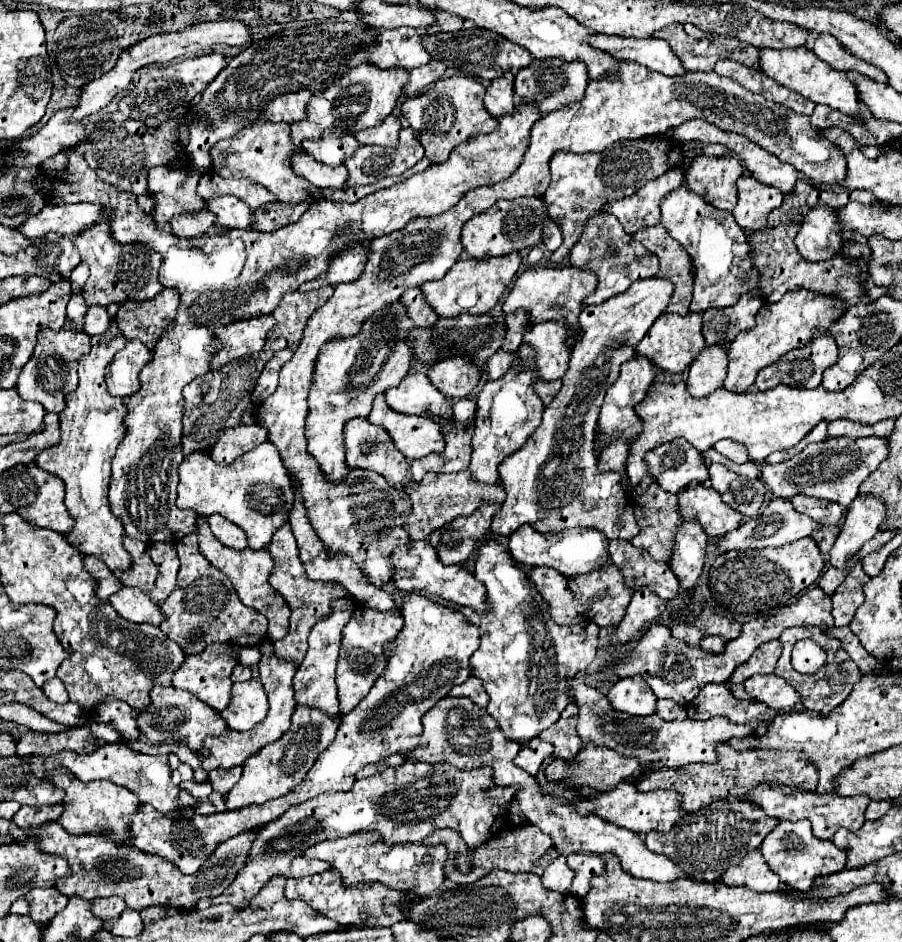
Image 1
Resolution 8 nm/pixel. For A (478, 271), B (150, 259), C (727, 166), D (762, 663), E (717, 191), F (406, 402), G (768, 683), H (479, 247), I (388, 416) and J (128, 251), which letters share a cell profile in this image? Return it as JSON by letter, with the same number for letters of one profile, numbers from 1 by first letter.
{"A":1,"B":2,"C":3,"D":4,"E":3,"F":5,"G":6,"H":7,"I":8,"J":2}

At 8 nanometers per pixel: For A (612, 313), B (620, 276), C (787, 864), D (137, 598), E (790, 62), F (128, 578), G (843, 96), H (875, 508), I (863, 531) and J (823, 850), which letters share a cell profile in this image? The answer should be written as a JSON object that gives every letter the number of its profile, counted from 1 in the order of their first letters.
{"A":1,"B":2,"C":3,"D":4,"E":5,"F":6,"G":5,"H":7,"I":7,"J":3}

